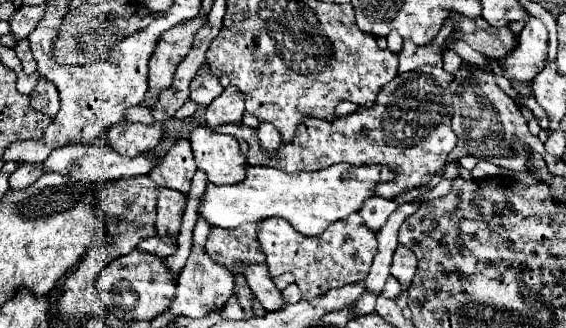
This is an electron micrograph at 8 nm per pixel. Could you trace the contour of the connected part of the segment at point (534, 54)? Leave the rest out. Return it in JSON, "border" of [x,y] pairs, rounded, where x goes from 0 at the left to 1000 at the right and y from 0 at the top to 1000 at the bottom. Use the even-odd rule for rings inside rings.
{"border":[[[935,55],[917,104],[917,134],[906,165],[892,171],[889,226],[899,244],[942,244],[966,177],[966,85],[956,61]]]}

